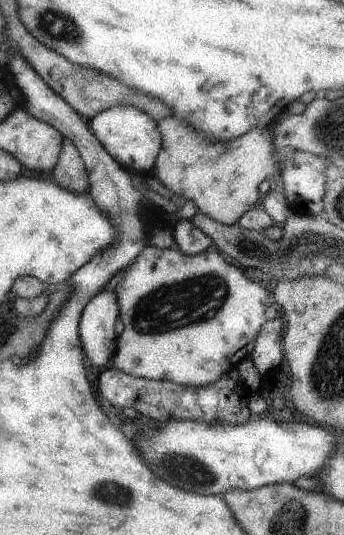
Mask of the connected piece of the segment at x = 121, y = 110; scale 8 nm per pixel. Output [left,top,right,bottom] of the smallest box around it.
[90,104,163,177]

